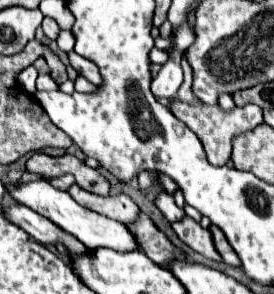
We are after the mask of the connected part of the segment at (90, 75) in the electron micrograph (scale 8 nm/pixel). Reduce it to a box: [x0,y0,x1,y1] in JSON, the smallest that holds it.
[68,52,102,86]

